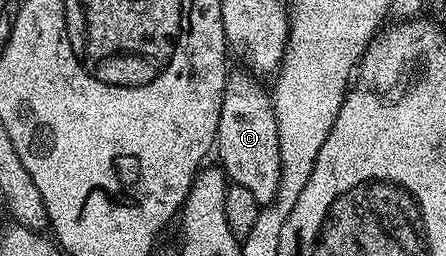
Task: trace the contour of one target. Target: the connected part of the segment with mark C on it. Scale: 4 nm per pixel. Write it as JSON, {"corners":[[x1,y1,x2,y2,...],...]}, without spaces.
{"corners":[[249,71,231,72,220,107,220,123,216,157,220,168,233,184,247,189,259,207,271,204,280,187,280,147,276,131,276,115,271,94,259,78]]}

